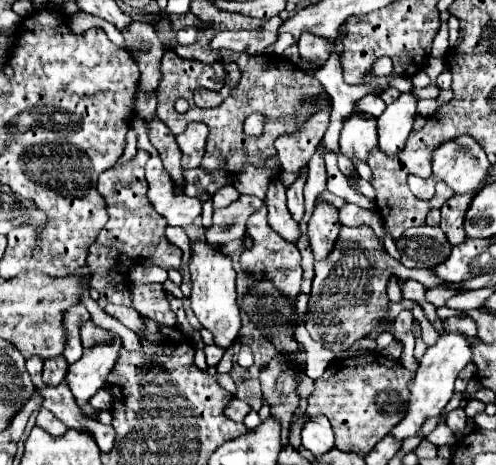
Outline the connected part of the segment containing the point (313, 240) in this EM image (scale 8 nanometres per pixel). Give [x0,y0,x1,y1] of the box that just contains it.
[307,202,341,260]

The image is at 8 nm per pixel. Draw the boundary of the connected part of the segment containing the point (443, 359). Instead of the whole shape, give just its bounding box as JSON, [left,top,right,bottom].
[391,318,477,442]

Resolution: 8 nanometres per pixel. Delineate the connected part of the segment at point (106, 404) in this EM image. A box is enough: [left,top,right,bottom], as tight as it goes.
[90,387,113,411]

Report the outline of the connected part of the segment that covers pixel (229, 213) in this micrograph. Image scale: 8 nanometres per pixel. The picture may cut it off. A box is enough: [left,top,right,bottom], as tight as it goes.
[203,196,263,244]

